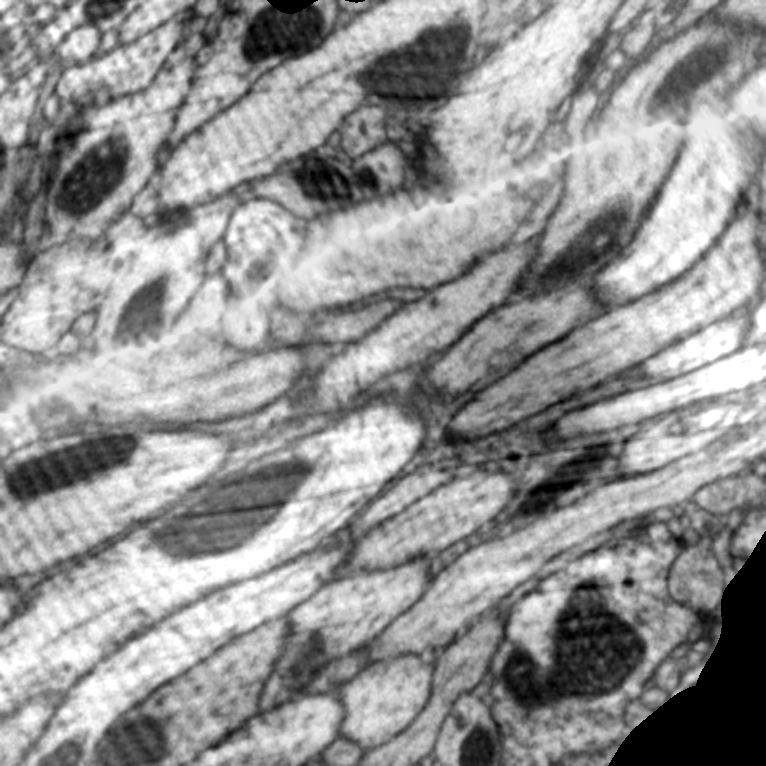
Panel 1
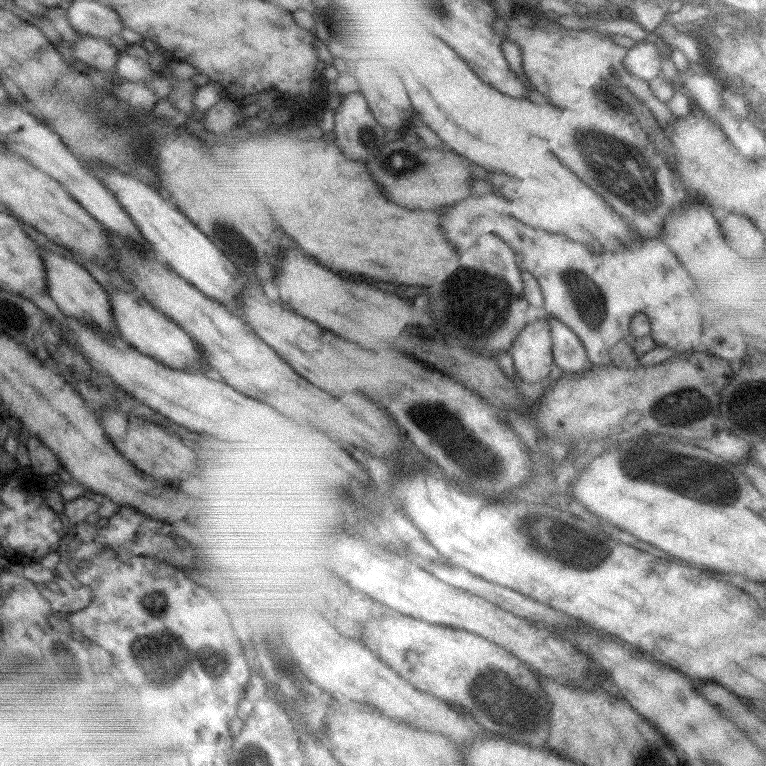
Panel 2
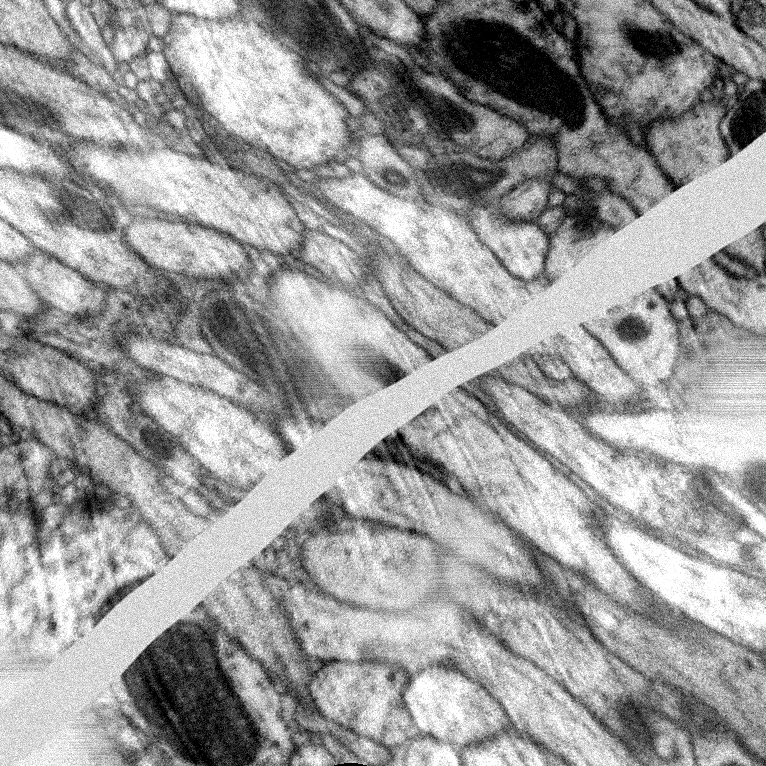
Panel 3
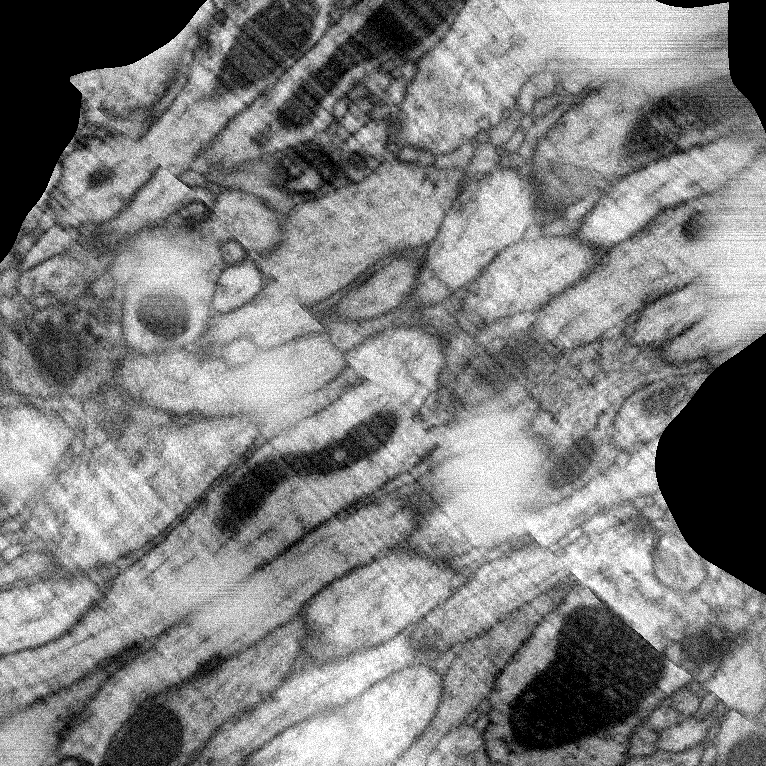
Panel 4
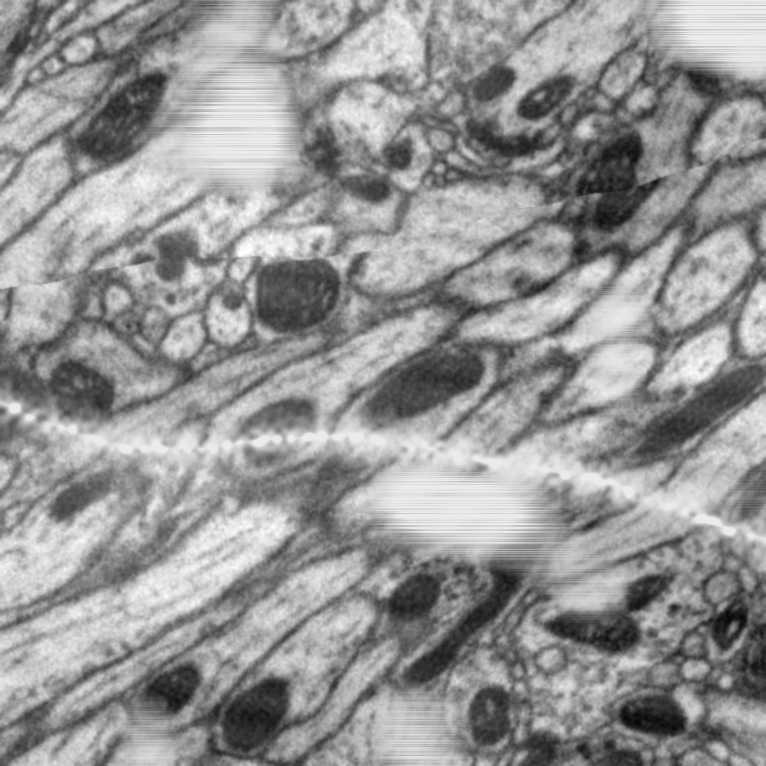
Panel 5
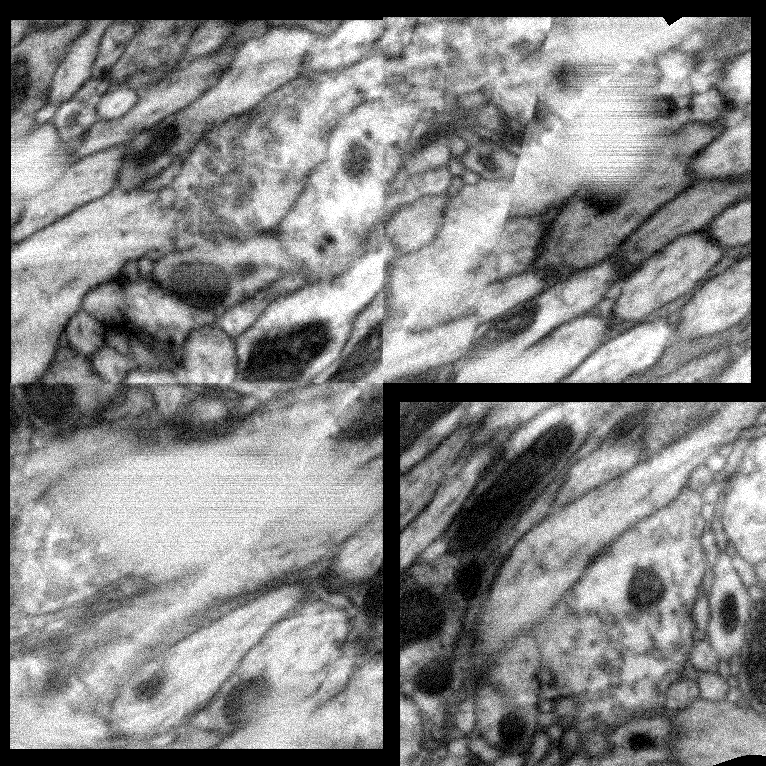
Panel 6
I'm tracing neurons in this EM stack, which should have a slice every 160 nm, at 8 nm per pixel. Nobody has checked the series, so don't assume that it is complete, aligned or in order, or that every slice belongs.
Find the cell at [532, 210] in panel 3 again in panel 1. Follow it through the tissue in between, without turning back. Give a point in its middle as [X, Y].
[262, 236]

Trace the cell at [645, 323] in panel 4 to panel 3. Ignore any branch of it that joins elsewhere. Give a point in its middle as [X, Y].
[60, 286]

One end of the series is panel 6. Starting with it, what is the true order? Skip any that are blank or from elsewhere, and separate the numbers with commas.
6, 5, 2, 1, 4, 3

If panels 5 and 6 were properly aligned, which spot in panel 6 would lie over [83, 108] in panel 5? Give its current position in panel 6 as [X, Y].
[102, 151]

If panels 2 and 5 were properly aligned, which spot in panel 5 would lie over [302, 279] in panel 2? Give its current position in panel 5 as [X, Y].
[468, 293]

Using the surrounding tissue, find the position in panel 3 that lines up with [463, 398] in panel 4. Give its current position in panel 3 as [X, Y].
[291, 377]

